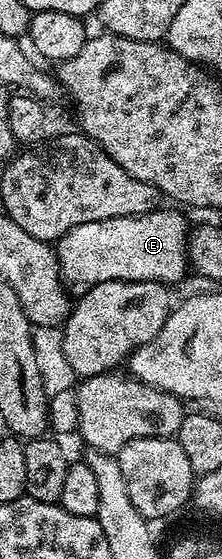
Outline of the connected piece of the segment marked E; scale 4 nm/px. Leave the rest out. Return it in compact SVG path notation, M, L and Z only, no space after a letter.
M156 208L148 214L138 214L136 218L110 218L100 222L81 224L73 228L68 234L63 235L57 242L57 255L60 275L68 283L80 282L80 287L90 288L98 282L161 282L172 284L183 278L183 273L188 273L187 240L189 225L187 218L179 208L163 210Z

